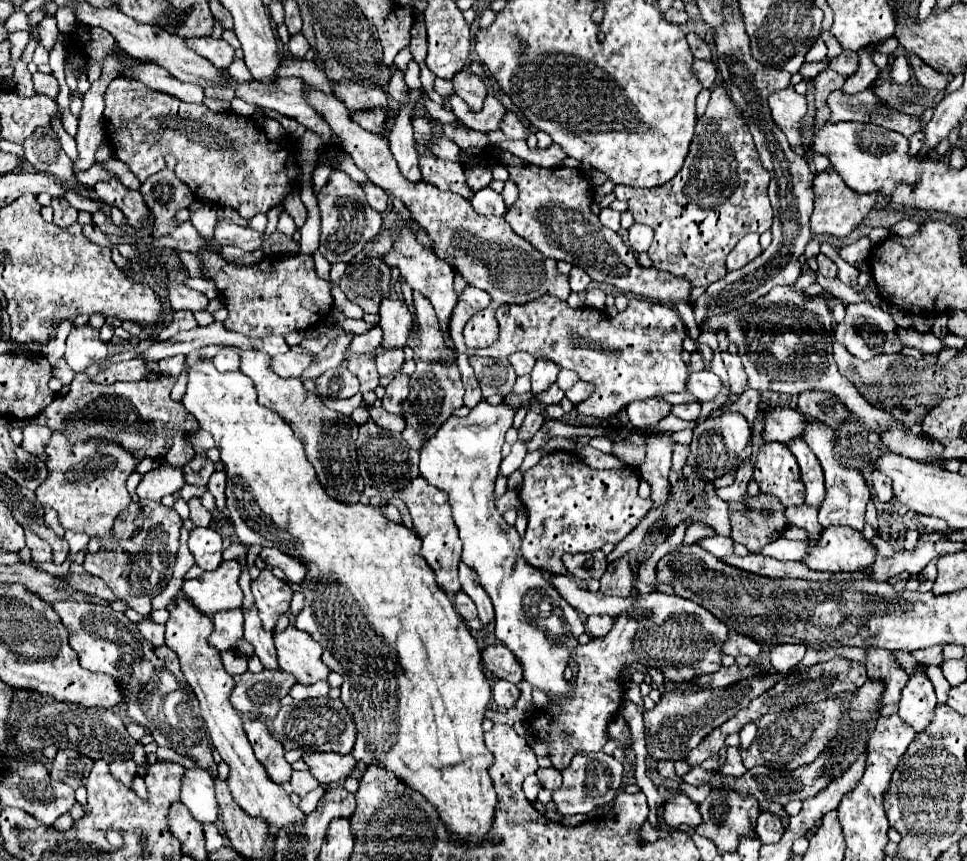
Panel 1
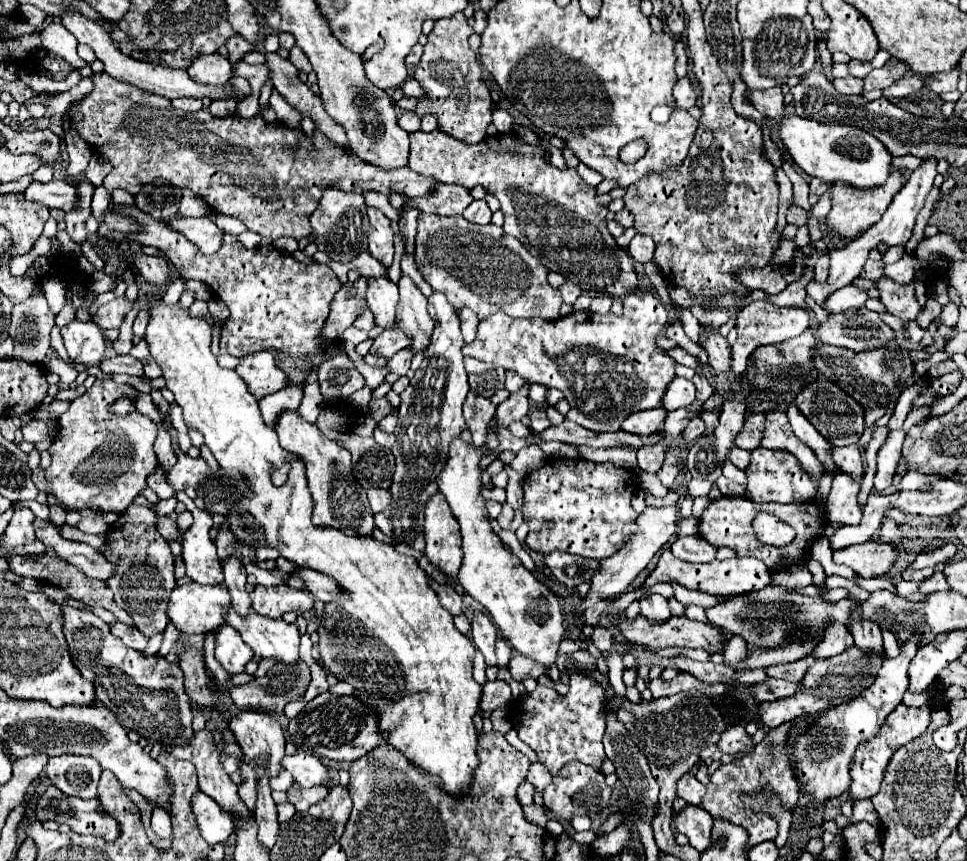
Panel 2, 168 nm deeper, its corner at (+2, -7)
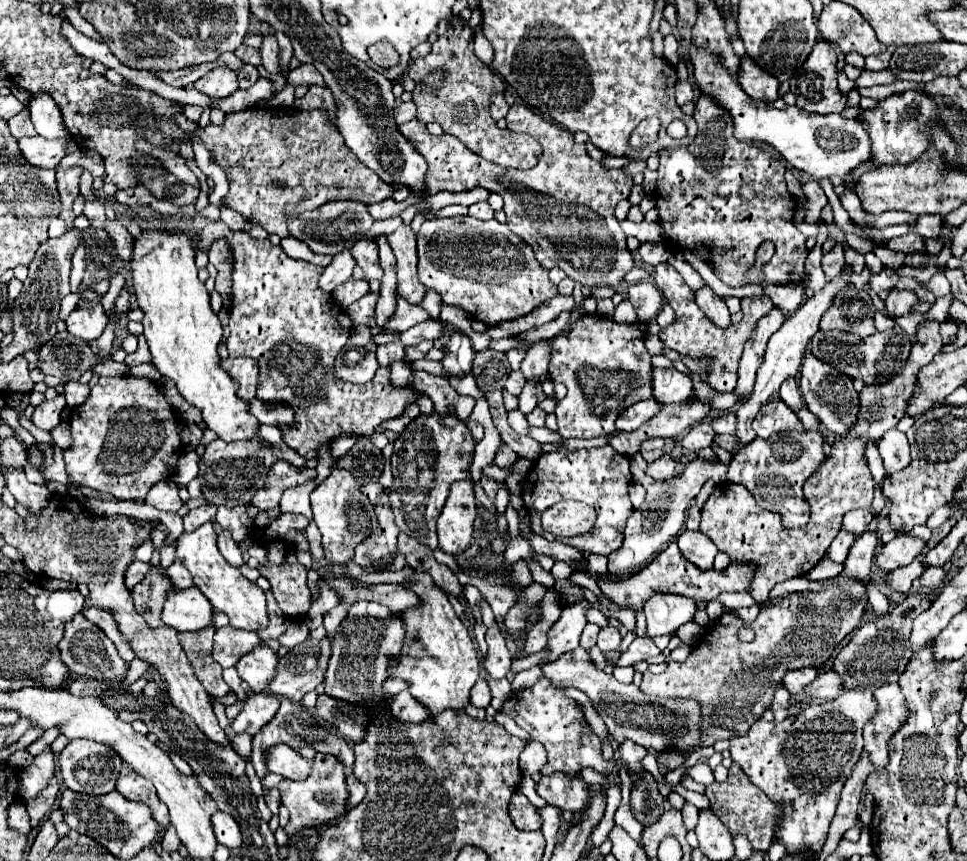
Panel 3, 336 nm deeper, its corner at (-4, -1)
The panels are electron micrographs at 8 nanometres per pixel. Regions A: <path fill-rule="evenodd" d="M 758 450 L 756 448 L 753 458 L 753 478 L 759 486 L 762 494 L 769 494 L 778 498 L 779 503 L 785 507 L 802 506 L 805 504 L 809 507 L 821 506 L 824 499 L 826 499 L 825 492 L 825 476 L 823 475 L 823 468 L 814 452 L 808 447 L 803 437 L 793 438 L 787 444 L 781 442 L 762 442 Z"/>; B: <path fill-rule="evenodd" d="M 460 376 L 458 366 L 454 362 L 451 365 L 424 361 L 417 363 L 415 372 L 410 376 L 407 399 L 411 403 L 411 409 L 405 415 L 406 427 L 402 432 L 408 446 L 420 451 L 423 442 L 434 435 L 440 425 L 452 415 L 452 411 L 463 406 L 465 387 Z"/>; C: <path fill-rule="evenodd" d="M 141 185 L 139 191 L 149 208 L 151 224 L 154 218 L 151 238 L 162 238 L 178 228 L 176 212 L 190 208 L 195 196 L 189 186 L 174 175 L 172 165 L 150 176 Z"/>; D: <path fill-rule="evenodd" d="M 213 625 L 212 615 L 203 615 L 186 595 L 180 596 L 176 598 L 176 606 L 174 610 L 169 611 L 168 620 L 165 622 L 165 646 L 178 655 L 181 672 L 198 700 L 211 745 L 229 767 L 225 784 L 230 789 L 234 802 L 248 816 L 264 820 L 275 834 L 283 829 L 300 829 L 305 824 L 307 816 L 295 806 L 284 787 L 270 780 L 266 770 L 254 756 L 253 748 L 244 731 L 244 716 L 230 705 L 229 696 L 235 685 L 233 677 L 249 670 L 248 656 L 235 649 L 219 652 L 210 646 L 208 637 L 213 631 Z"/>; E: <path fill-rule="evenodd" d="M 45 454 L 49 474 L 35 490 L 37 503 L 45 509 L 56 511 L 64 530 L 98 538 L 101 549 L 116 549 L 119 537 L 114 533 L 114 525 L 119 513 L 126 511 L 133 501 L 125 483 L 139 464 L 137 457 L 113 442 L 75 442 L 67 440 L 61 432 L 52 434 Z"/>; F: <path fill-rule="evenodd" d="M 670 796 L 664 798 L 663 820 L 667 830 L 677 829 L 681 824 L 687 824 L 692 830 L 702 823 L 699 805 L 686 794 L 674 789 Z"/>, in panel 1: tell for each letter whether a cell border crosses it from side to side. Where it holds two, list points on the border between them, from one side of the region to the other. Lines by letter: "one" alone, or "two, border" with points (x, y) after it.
A: two, border (787, 444), (787, 448), (793, 455), (800, 470), (805, 502)
B: one
C: one
D: two, border (220, 652), (221, 664), (233, 676)
E: one
F: one

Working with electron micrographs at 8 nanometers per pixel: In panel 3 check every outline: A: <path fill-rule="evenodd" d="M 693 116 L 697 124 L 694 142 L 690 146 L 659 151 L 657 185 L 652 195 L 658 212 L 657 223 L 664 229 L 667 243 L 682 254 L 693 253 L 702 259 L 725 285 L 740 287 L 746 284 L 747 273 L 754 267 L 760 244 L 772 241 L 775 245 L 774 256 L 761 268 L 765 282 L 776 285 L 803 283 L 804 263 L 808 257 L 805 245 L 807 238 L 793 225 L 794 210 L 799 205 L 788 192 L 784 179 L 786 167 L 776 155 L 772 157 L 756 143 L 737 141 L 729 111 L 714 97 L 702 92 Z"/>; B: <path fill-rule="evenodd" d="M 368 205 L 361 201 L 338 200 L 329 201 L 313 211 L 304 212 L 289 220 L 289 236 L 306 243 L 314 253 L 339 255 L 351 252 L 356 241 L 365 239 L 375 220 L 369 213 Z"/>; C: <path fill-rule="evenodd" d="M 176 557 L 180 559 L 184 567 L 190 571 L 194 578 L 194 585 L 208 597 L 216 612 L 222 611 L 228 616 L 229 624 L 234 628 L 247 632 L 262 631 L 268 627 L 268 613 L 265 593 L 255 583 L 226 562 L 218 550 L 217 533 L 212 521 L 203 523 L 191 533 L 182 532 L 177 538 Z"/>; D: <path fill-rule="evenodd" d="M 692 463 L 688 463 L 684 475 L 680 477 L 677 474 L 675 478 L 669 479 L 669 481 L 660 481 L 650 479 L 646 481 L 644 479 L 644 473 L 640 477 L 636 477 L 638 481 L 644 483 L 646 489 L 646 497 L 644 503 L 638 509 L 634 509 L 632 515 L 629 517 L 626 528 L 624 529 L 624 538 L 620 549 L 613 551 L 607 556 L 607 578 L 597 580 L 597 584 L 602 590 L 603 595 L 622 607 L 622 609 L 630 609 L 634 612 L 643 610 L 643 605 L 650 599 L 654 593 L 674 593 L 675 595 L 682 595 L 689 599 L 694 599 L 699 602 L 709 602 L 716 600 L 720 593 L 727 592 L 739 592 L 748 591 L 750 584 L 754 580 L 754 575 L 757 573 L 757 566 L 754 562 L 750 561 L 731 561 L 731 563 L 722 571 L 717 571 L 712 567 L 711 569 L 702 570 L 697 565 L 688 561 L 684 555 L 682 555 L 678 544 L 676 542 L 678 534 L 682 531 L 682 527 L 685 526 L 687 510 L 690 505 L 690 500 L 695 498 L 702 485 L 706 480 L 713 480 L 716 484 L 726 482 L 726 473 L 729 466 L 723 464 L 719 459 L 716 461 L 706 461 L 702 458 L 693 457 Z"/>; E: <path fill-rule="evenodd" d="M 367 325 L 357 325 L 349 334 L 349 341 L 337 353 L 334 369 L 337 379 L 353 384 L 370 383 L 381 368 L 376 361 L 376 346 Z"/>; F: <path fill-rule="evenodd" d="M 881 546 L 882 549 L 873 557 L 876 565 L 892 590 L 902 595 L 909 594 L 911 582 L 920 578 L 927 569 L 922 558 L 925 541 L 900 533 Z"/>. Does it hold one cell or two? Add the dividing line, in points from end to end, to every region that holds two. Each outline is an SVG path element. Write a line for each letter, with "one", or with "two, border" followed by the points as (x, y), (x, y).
A: one
B: one
C: one
D: two, border (675, 541), (671, 541), (643, 568), (631, 576), (624, 579), (607, 578)
E: one
F: two, border (921, 556), (915, 557), (908, 564), (895, 568), (884, 575)

